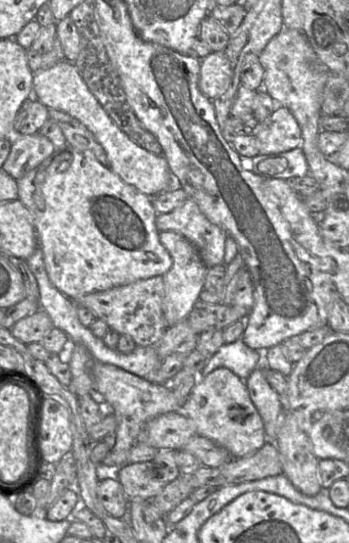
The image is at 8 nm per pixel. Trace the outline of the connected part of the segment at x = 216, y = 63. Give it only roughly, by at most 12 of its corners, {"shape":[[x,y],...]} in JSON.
{"shape":[[224,52],[201,59],[199,89],[210,100],[227,91],[232,65]]}

